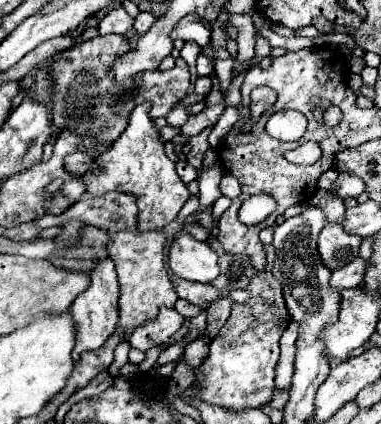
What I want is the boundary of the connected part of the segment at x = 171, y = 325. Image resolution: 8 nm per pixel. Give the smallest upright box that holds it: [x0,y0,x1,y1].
[129,308,185,352]

